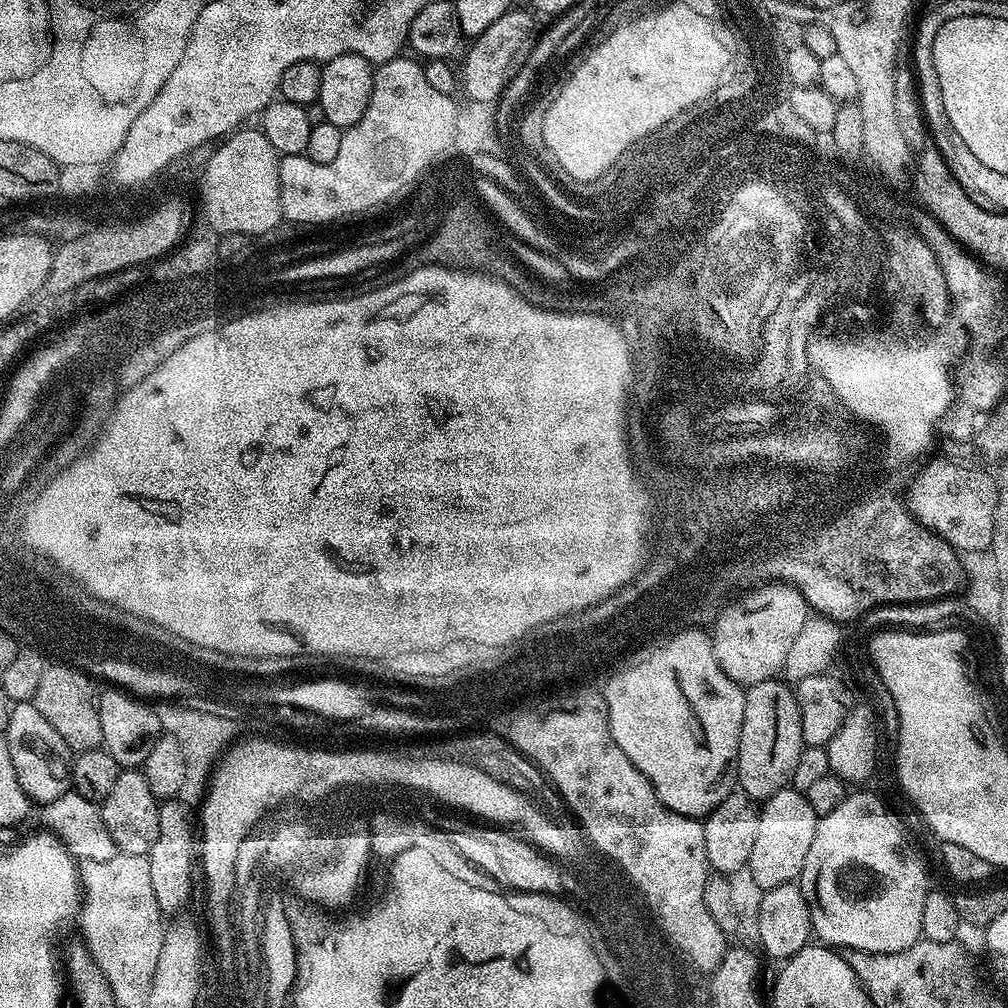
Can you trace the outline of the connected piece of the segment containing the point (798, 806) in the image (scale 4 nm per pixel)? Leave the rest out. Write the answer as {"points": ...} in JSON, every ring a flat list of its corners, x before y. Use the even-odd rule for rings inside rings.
{"points":[[791,786,763,801,754,850,748,859,748,868,760,889,767,890,799,881,806,854,810,854,810,846,814,843,817,819,807,795]]}

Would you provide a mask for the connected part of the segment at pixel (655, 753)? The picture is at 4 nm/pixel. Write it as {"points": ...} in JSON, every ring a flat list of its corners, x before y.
{"points":[[695,627,692,632,688,632,688,636,676,636,676,640,664,644,664,648,655,648,653,652,648,652,648,656,640,656,640,660,636,660,636,664,629,666,628,672,620,672,620,676,616,676,616,680,612,680,612,688,606,690,607,714,610,718,608,731,611,732,614,743,622,750,622,754,626,754,626,758,630,758,630,762,634,762,634,766,638,766,638,770,642,770,642,774,654,786,658,798,670,811,683,816,703,818,709,812,713,812,733,792,736,784,736,759,738,758,738,742,742,734,744,693,745,689,741,685,735,684,730,678,726,678,722,666,718,666,718,658,714,658,711,635,707,631]]}

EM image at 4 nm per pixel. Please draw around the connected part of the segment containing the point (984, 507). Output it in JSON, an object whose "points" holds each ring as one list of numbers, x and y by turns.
{"points":[[932,460,911,477,906,488,906,507,912,517,936,532,956,551,969,553,989,549,994,530,996,481,993,473,955,464,952,460]]}

